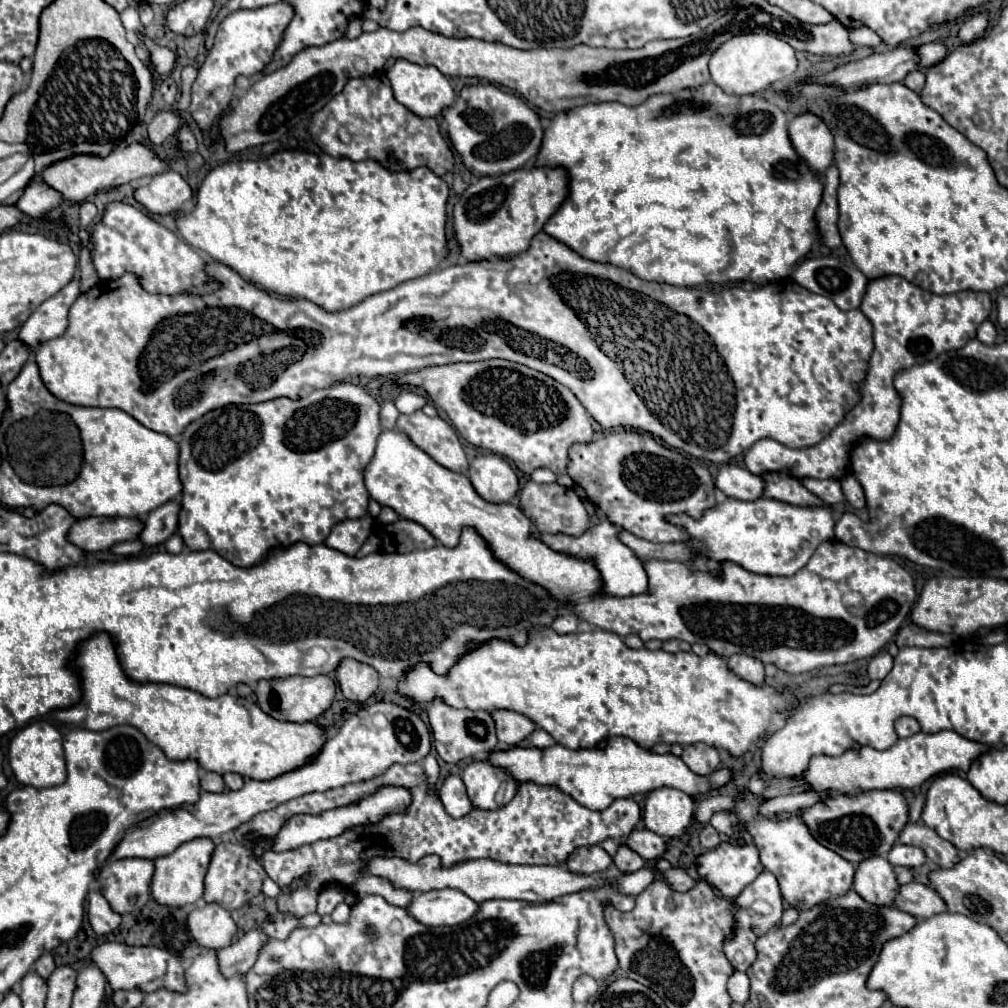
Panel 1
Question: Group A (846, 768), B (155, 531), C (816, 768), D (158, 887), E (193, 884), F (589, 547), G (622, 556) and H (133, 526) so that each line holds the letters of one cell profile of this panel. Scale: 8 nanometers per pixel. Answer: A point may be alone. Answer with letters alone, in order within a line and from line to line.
A C
B
D E
F G
H

